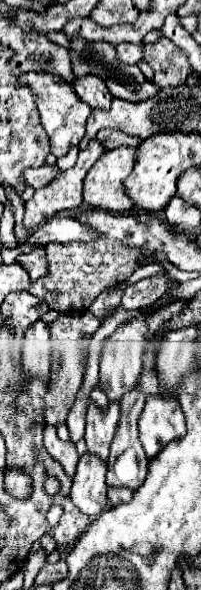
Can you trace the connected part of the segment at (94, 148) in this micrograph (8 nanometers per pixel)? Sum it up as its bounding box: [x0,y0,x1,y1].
[22,139,104,229]

